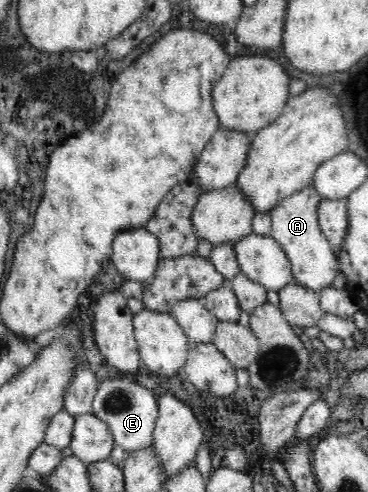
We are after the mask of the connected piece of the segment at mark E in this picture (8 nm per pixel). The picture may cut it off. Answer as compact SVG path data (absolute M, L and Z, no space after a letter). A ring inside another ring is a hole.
M106 377L100 381L91 401L92 413L107 423L115 445L128 451L139 451L150 446L158 419L156 395L126 377Z

